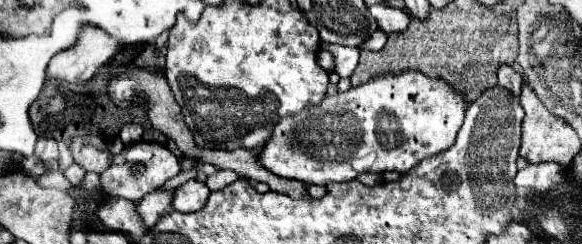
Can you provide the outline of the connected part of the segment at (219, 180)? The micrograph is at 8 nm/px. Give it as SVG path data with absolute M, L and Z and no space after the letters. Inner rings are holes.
M218 171L218 173L214 173L214 175L210 175L210 177L206 179L206 185L208 185L210 191L218 191L218 189L228 187L228 185L234 183L236 179L240 179L240 177L238 177L234 171Z

